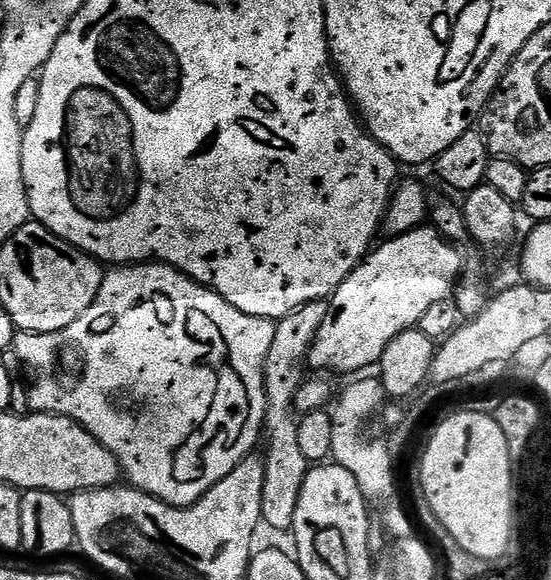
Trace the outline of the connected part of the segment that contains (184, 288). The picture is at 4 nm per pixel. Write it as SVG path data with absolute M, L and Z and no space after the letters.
M146 262L117 266L105 272L103 282L99 286L99 294L91 306L79 317L69 329L69 340L81 351L81 360L85 365L81 368L81 381L74 386L73 392L65 392L65 384L57 377L57 351L61 348L60 335L38 336L36 334L25 338L18 350L17 356L33 371L33 385L29 388L29 408L33 414L48 414L51 416L66 416L79 426L86 428L104 448L111 450L117 460L117 467L123 473L130 485L148 492L156 500L164 504L173 504L177 508L188 508L194 504L207 490L211 490L244 456L250 455L257 444L257 435L262 435L265 422L265 363L267 350L271 350L271 342L275 339L276 323L264 320L251 314L243 314L243 310L235 310L231 302L224 300L217 292L196 284L189 276L182 274L178 268L160 262Z

